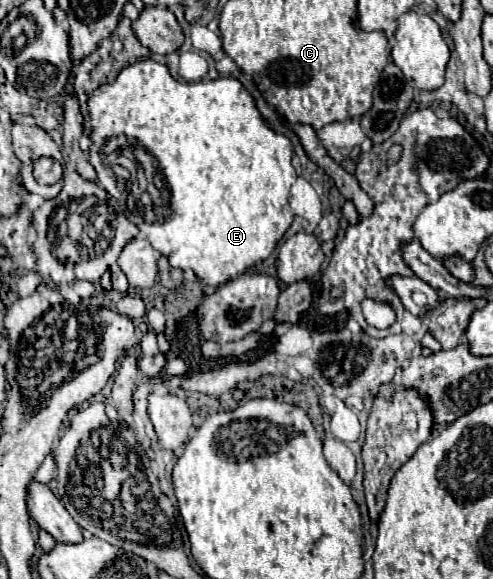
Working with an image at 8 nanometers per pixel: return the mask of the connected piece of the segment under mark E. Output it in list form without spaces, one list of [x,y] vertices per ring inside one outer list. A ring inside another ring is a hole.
[[[143,59],[123,69],[115,83],[99,87],[89,97],[89,113],[93,127],[89,163],[97,171],[97,183],[119,201],[125,215],[137,225],[151,247],[169,259],[171,267],[183,271],[191,269],[207,285],[219,287],[253,267],[257,261],[267,259],[291,227],[293,213],[289,207],[289,189],[297,181],[297,173],[291,165],[293,145],[285,135],[275,133],[265,125],[253,97],[237,79],[219,77],[213,81],[179,83],[165,65]],[[119,135],[137,139],[145,149],[151,149],[163,169],[169,187],[169,205],[167,209],[161,205],[157,213],[151,213],[151,221],[147,221],[145,211],[131,211],[127,201],[129,195],[121,195],[115,173],[111,173],[111,167],[103,161],[105,141]]]

